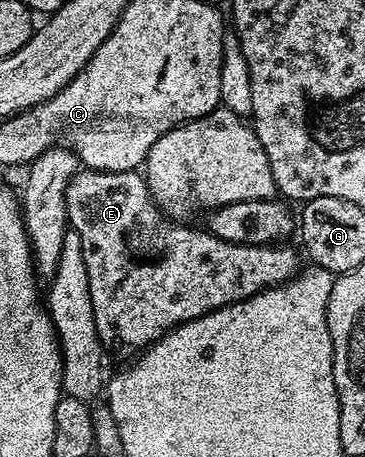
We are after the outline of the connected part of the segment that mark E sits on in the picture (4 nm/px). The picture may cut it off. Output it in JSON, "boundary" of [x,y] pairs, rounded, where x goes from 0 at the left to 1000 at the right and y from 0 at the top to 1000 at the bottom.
{"boundary":[[[236,365],[189,400],[178,418],[184,488],[219,516],[233,586],[244,597],[247,652],[282,751],[299,746],[392,746],[422,751],[488,711],[595,681],[619,667],[682,654],[693,646],[795,615],[822,595],[819,562],[786,532],[663,536],[619,530],[564,499],[521,501],[521,490],[482,488],[441,464],[414,435],[403,392],[389,376],[266,374]]]}

